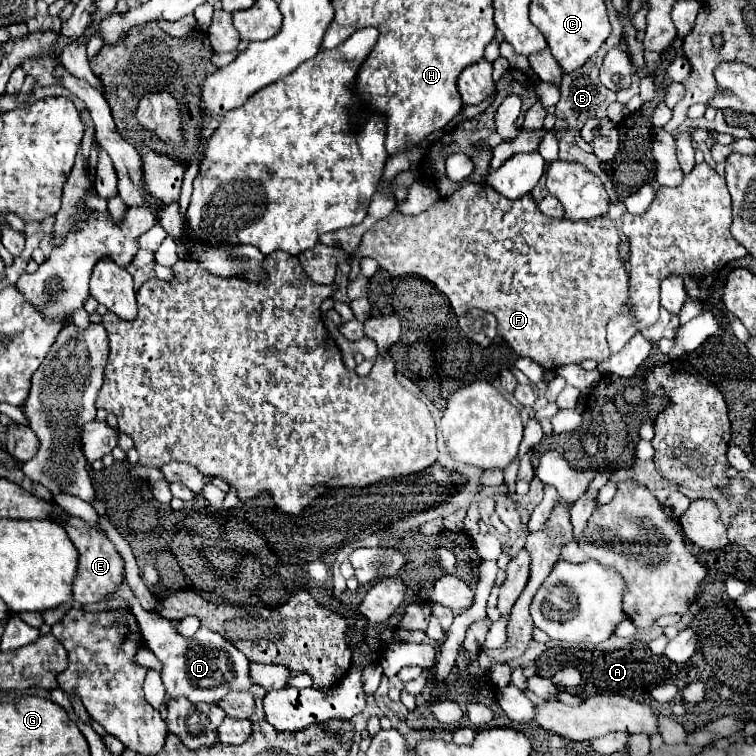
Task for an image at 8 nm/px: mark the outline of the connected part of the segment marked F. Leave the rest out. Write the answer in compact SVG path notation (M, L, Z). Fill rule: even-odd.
M460 185L458 191L438 199L420 215L406 217L394 211L380 219L364 233L360 247L352 255L318 243L316 249L300 253L298 259L308 277L324 285L332 285L338 263L350 263L354 255L374 257L380 267L394 277L408 273L420 275L450 299L456 315L462 315L472 307L490 311L498 321L498 335L520 357L530 357L544 369L556 369L566 363L582 363L584 359L594 359L598 363L608 359L606 323L624 309L624 299L628 297L628 275L618 245L620 233L610 217L588 221L548 219L540 213L532 195L504 199L504 195L498 195L490 185Z

